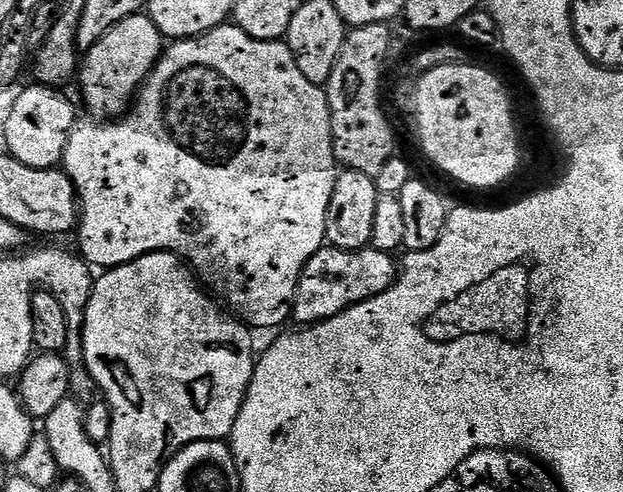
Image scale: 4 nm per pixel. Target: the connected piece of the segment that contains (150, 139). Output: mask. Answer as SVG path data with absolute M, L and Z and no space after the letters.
M233 23L220 25L217 29L201 33L198 37L175 40L165 46L162 56L154 64L154 70L142 82L136 100L129 106L125 115L107 121L89 120L75 120L74 129L68 135L68 147L64 151L61 163L61 168L74 181L77 193L78 248L76 249L82 260L91 267L99 265L99 270L105 271L114 269L118 265L126 265L146 253L173 253L181 257L183 262L197 274L201 284L211 294L219 293L231 305L229 308L247 326L255 330L256 328L274 329L277 325L284 324L286 320L289 322L292 317L294 292L300 275L308 259L312 259L312 255L316 255L316 251L323 248L326 240L328 203L332 199L340 166L334 160L330 104L326 101L325 88L304 79L304 71L296 67L296 59L285 40L252 39L252 35L248 35Z

